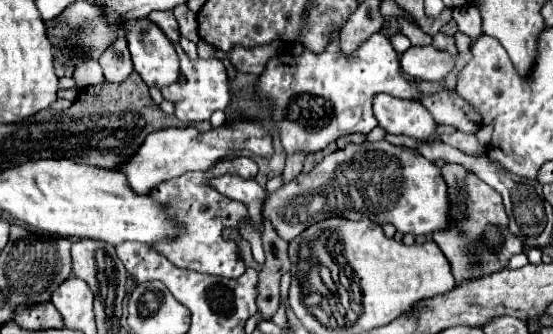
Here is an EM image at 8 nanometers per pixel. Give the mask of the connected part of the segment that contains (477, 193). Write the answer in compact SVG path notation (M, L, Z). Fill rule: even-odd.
M444 164L442 166L442 176L448 184L450 212L452 212L452 218L454 218L456 224L450 230L434 234L434 242L446 254L456 282L460 284L464 280L480 278L480 276L492 274L496 270L502 270L512 254L522 252L522 240L514 238L508 232L508 216L506 216L506 210L502 206L500 194L460 164ZM486 224L496 224L496 226L502 226L506 230L506 246L502 246L502 250L498 254L486 254L486 250L482 250L482 246L478 246L478 234L482 234Z

